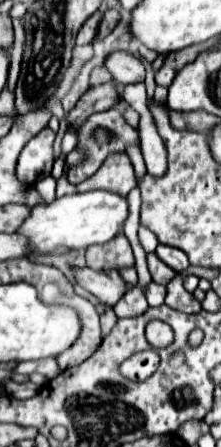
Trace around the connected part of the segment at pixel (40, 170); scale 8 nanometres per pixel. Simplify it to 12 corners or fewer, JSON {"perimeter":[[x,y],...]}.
{"perimeter":[[44,127],[24,145],[18,181],[34,185],[50,175],[54,131]]}

